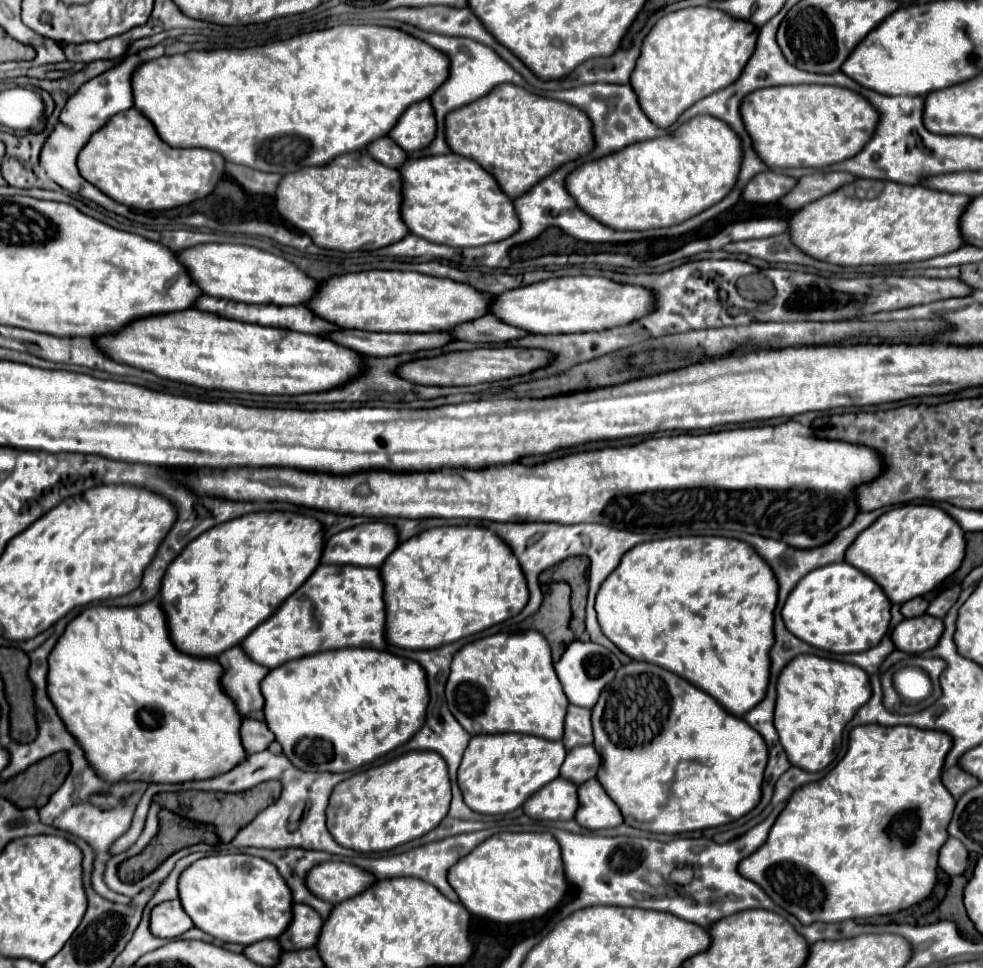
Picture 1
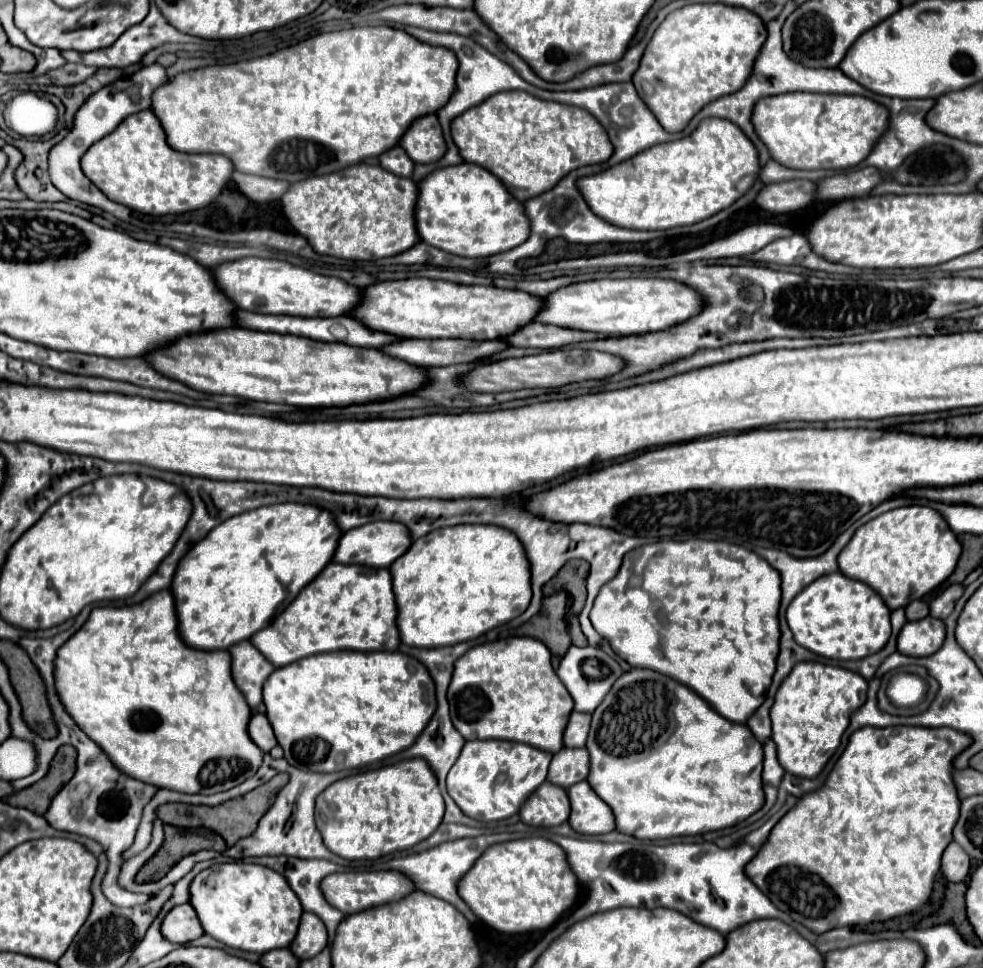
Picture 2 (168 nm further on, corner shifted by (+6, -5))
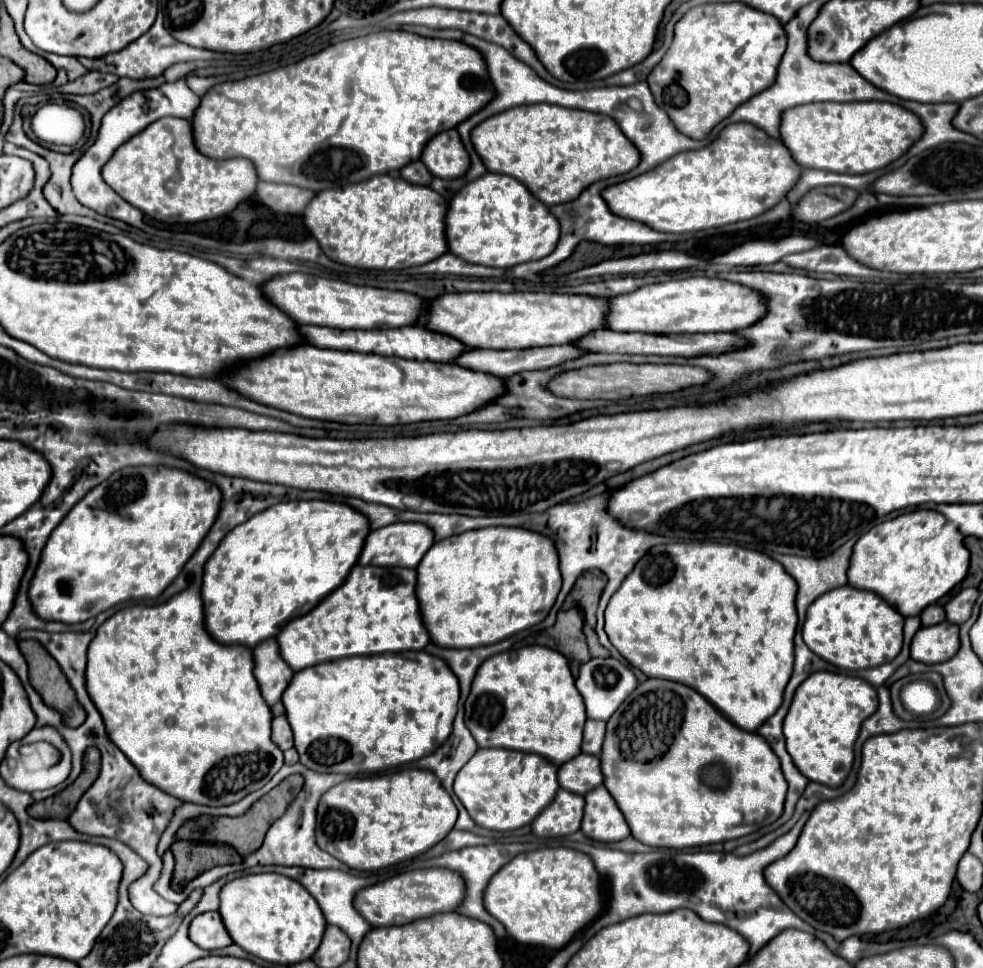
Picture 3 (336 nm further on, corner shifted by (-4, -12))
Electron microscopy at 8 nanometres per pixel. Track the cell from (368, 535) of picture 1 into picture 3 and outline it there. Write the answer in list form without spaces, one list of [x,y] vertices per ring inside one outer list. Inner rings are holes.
[[[399,521],[387,527],[381,527],[377,531],[371,531],[363,553],[359,557],[359,565],[379,565],[379,567],[417,567],[419,561],[423,559],[423,555],[429,551],[429,547],[433,545],[433,531],[421,523],[407,523],[407,521]]]

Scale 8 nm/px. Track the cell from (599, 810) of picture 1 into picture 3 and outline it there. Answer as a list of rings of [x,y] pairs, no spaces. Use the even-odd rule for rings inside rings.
[[[599,785],[585,795],[585,815],[581,831],[589,839],[601,843],[613,843],[629,837],[629,825],[605,785]]]

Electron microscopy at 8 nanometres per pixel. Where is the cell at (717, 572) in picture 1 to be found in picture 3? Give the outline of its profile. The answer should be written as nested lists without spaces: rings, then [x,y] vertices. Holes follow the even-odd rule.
[[[667,543],[667,545],[655,545],[641,557],[641,561],[635,565],[635,569],[625,577],[621,587],[613,593],[607,609],[605,609],[605,631],[609,635],[609,641],[613,647],[637,669],[641,669],[647,677],[657,679],[671,679],[683,685],[689,685],[697,689],[707,701],[711,701],[727,719],[731,719],[737,727],[745,731],[757,731],[781,705],[783,701],[783,689],[787,681],[791,679],[793,671],[793,637],[797,631],[797,611],[795,611],[795,595],[797,595],[797,583],[789,573],[785,573],[783,565],[771,559],[765,553],[749,551],[737,545],[725,545],[725,543]]]

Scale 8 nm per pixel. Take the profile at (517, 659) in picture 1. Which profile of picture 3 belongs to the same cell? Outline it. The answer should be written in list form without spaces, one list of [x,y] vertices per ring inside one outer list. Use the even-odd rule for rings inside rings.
[[[541,645],[489,657],[477,671],[465,703],[465,723],[479,747],[537,753],[553,765],[563,765],[581,753],[585,719],[585,705],[577,693],[569,661]]]

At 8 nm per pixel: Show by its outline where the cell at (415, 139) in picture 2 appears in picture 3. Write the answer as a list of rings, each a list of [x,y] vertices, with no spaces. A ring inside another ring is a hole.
[[[449,129],[435,135],[427,143],[421,161],[435,177],[441,179],[463,177],[471,165],[471,157],[465,145],[461,143],[457,129]]]

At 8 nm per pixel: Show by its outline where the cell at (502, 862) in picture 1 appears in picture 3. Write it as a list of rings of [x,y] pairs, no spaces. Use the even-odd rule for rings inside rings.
[[[545,847],[545,849],[521,853],[489,881],[485,889],[485,909],[495,919],[499,919],[505,925],[507,933],[519,943],[563,949],[577,931],[583,930],[593,919],[601,915],[603,911],[601,877],[597,877],[597,869],[591,857],[569,847],[555,847],[555,849]]]

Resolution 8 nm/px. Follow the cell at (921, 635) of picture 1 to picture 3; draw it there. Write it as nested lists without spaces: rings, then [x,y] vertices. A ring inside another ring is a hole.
[[[943,621],[933,627],[921,627],[911,641],[911,657],[921,663],[943,663],[959,649],[959,627]]]

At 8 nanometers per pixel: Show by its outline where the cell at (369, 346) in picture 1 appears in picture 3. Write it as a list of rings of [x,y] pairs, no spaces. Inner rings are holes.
[[[555,345],[555,347],[533,347],[521,351],[489,351],[489,349],[473,349],[463,353],[457,359],[457,365],[493,373],[499,377],[511,377],[521,371],[541,371],[557,367],[565,361],[573,361],[585,355],[585,349],[575,345]]]

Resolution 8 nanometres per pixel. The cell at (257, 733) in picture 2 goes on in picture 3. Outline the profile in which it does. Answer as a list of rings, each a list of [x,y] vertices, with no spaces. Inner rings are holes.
[[[285,715],[273,719],[273,741],[275,741],[283,751],[293,747],[293,731],[291,731]]]

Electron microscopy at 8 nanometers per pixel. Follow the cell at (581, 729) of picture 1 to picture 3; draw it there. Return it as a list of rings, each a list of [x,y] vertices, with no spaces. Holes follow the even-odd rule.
[[[587,719],[585,731],[583,731],[583,751],[599,755],[601,745],[603,745],[603,737],[605,737],[605,721]]]

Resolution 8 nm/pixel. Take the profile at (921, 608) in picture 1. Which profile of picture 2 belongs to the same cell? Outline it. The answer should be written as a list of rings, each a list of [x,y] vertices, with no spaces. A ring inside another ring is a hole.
[[[915,600],[915,602],[911,602],[911,606],[905,608],[905,616],[907,616],[907,620],[921,620],[921,618],[929,616],[929,606],[923,600]]]

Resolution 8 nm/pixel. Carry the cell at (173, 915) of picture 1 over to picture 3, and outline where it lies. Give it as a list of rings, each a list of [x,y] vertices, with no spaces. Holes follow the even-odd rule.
[[[217,911],[197,915],[191,921],[189,937],[191,937],[191,941],[195,941],[205,951],[223,949],[223,947],[233,943],[233,939],[229,937],[229,933],[225,929],[225,923],[221,921],[221,915]]]

